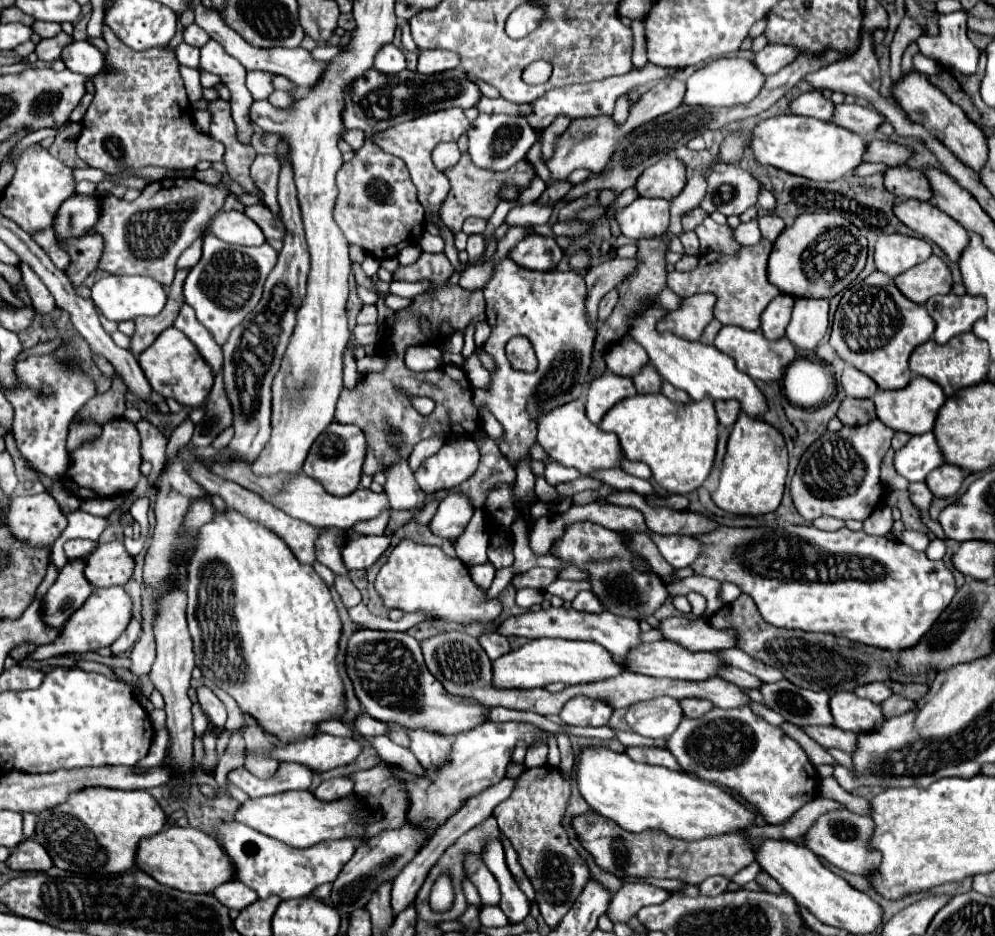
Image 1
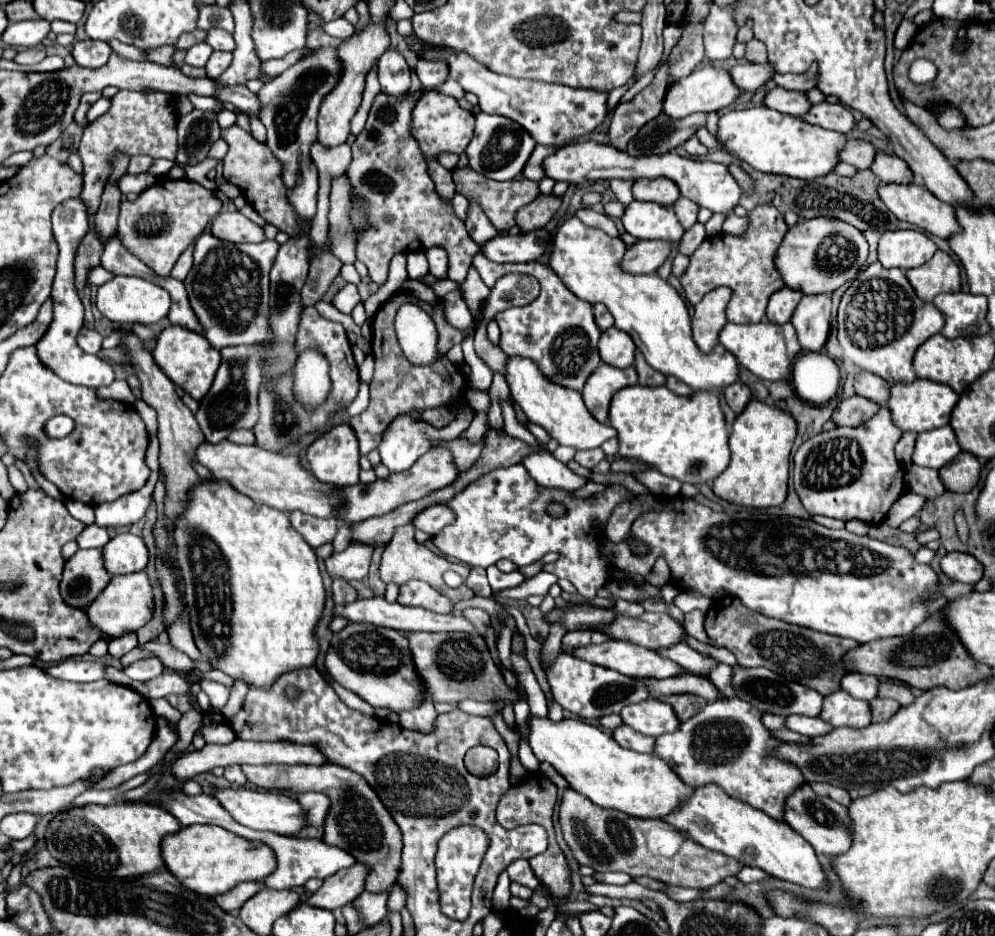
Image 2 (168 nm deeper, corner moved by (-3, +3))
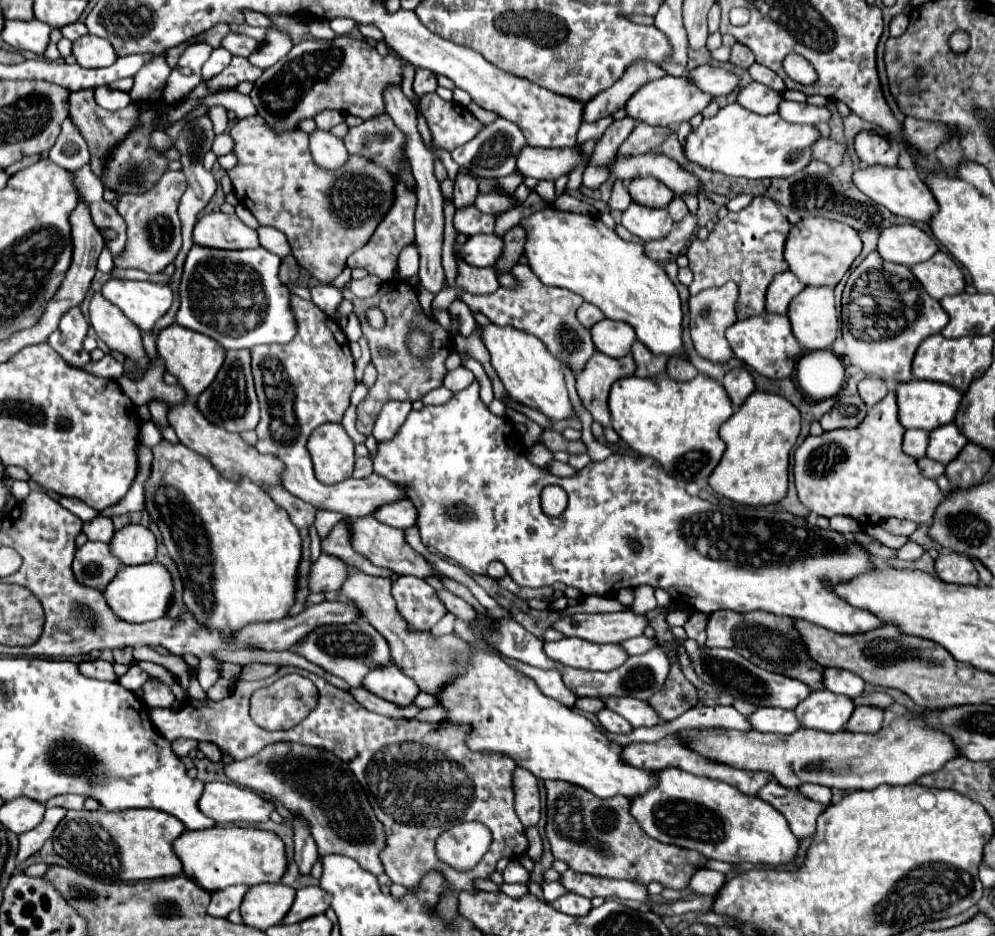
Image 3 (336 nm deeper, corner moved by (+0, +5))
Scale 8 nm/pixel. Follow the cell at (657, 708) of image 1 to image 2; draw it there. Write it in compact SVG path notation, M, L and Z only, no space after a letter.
M646 698L636 704L628 704L620 712L624 724L634 728L636 732L644 736L662 736L666 732L674 732L680 724L674 708L668 702L656 700L656 698Z

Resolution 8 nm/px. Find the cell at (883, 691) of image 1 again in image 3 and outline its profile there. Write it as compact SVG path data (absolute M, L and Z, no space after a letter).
M827 666L823 670L823 684L829 692L833 694L845 694L849 698L857 698L863 694L863 688L865 688L865 682L849 672L849 670L841 670L841 668L835 668L835 666Z

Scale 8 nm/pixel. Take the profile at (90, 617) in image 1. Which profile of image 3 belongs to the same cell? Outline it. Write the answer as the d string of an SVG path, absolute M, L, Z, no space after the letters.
M147 562L139 566L123 566L119 574L105 588L107 604L127 622L149 622L167 614L173 596L171 572L159 562Z

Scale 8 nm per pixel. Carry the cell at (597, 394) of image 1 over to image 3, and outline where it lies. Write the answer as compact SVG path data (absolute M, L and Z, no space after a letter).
M595 352L587 360L581 374L577 376L579 398L583 406L593 414L593 420L597 420L601 426L609 424L607 398L611 384L619 378L633 374L635 374L635 362L631 354L623 358L611 358L603 352Z

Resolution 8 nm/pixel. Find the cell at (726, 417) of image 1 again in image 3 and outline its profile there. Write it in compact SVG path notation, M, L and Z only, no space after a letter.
M743 366L731 368L723 378L723 386L725 386L725 390L727 390L727 394L729 394L735 408L739 408L745 402L745 398L755 390L753 376Z

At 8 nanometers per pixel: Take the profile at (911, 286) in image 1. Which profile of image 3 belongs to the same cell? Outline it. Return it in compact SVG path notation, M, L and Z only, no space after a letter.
M941 250L931 260L911 266L911 272L937 300L949 294L961 294L965 290L965 276L961 266Z

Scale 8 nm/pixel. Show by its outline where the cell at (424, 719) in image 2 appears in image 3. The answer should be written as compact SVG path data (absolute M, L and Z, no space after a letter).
M395 662L373 668L363 678L363 688L375 696L381 696L383 700L389 700L401 706L409 706L413 698L419 694L419 688L415 686L415 682L409 676L405 676Z

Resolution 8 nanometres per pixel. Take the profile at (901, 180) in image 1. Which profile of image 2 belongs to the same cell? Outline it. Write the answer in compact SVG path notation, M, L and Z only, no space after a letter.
M880 152L872 164L872 172L884 182L884 184L910 184L912 182L912 170L904 160L900 160L894 154Z

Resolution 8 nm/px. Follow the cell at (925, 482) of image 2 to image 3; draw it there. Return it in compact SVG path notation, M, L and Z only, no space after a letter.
M921 458L919 460L919 468L921 468L921 472L927 476L927 478L937 478L937 476L941 476L943 472L945 472L945 466L943 464L937 464L937 462L933 462L931 458Z

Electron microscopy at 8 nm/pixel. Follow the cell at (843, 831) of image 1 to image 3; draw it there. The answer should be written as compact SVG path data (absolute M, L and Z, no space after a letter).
M775 780L767 782L757 796L765 802L769 802L771 806L775 806L775 810L779 810L785 820L789 822L791 832L797 838L805 838L805 836L813 836L815 834L815 822L817 816L825 810L825 806L819 806L817 802L811 802L809 798L803 798L799 794L799 790L791 790L785 786L779 786Z

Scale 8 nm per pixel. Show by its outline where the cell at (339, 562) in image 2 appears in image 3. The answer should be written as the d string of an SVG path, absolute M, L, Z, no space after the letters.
M321 554L309 572L309 592L335 592L343 586L343 578L347 578L347 564L335 556Z

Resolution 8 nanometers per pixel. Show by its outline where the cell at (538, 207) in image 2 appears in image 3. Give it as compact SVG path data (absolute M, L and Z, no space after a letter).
M515 226L511 228L505 236L503 236L503 252L501 256L497 258L493 270L495 274L505 274L509 272L523 256L523 242L525 242L525 234L523 234L523 228Z

